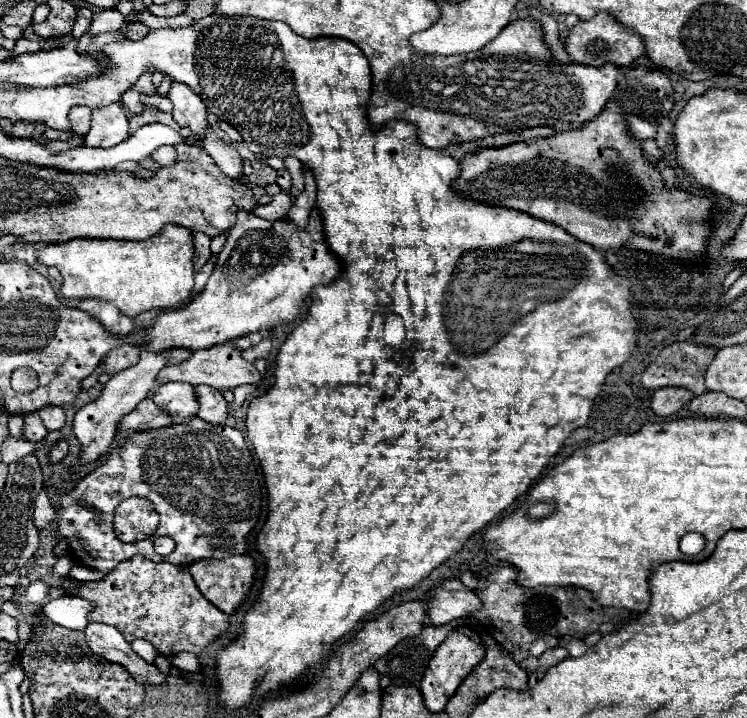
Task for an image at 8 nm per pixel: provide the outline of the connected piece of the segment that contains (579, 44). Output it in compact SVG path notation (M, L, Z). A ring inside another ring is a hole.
M598 12L594 18L590 18L586 22L578 22L568 32L564 48L566 48L566 52L574 64L586 64L586 66L602 66L608 62L612 62L616 66L628 66L646 52L642 38L636 32L618 24L606 12Z

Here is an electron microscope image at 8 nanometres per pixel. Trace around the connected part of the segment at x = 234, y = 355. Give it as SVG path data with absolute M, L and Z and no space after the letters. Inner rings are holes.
M226 342L226 344L218 344L206 350L194 350L192 356L180 364L166 364L166 368L162 368L156 376L156 382L166 384L166 382L188 382L192 386L212 386L216 390L230 390L236 388L240 384L258 384L262 380L262 374L258 378L258 370L254 368L252 362L244 360L242 350L234 346L234 342Z

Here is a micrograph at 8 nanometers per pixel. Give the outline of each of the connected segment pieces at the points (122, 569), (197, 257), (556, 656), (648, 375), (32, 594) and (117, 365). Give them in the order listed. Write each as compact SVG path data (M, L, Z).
M142 556L120 562L100 582L84 582L78 596L96 604L94 612L88 614L88 620L118 628L126 642L136 638L150 640L164 656L178 652L200 654L200 650L228 626L228 616L216 610L200 594L188 568L176 568L168 562L152 562Z
M194 232L194 270L200 270L210 258L210 236Z
M556 646L556 648L548 650L548 652L544 652L544 654L538 658L538 662L540 662L540 664L538 664L538 678L542 678L550 666L562 662L562 660L568 658L568 656L570 656L568 650L562 648L562 646Z
M674 342L642 372L642 386L648 390L664 386L682 386L690 392L704 394L704 366L714 360L716 350L696 342Z
M37 580L26 588L26 597L31 603L43 605L50 588L45 582Z
M120 344L118 348L114 348L114 350L108 352L108 356L102 362L102 366L98 366L94 370L94 374L90 374L88 378L82 380L82 386L80 388L92 388L98 382L96 378L102 372L108 372L108 374L114 372L116 374L120 370L126 370L128 366L134 366L136 360L138 360L138 356L140 356L140 346L136 346L136 344Z

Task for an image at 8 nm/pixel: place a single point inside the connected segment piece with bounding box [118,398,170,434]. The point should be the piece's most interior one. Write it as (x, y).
(146, 415)

